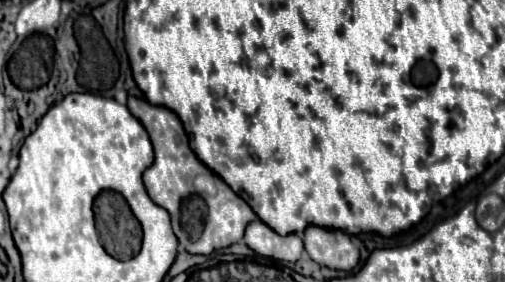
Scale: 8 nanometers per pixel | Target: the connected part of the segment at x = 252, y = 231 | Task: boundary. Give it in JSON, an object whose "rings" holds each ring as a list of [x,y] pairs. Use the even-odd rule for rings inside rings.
{"rings":[[[259,219],[249,223],[243,241],[247,243],[247,247],[251,247],[255,253],[263,257],[271,257],[277,261],[289,261],[289,263],[295,263],[305,251],[301,235],[291,233],[283,237]]]}

